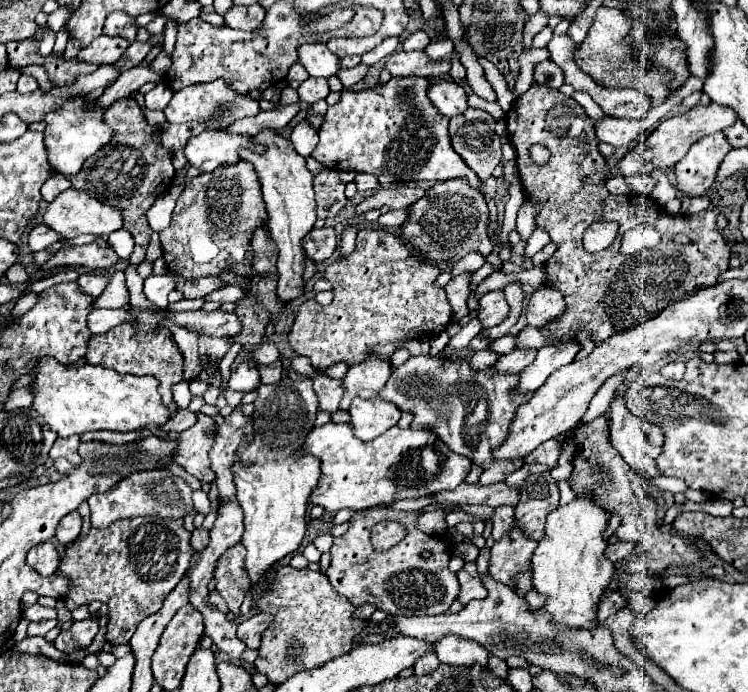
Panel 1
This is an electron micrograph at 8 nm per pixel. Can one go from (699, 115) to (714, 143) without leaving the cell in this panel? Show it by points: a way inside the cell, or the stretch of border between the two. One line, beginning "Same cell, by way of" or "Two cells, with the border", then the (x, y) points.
Two cells, with the border (673, 168), (686, 156), (690, 148), (695, 143), (698, 143), (698, 140), (714, 132), (723, 131)

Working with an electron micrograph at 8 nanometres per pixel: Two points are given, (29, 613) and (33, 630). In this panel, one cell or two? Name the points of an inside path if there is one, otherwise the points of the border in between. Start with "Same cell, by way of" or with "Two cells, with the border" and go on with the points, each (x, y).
Two cells, with the border (29, 623), (31, 621), (40, 621), (45, 619), (57, 618)

